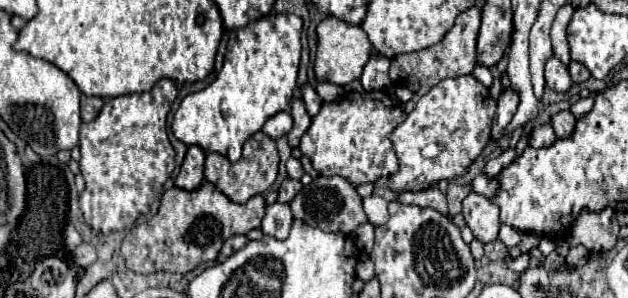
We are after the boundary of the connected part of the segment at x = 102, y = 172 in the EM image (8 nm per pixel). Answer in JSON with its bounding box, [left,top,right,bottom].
[80,79,176,235]

